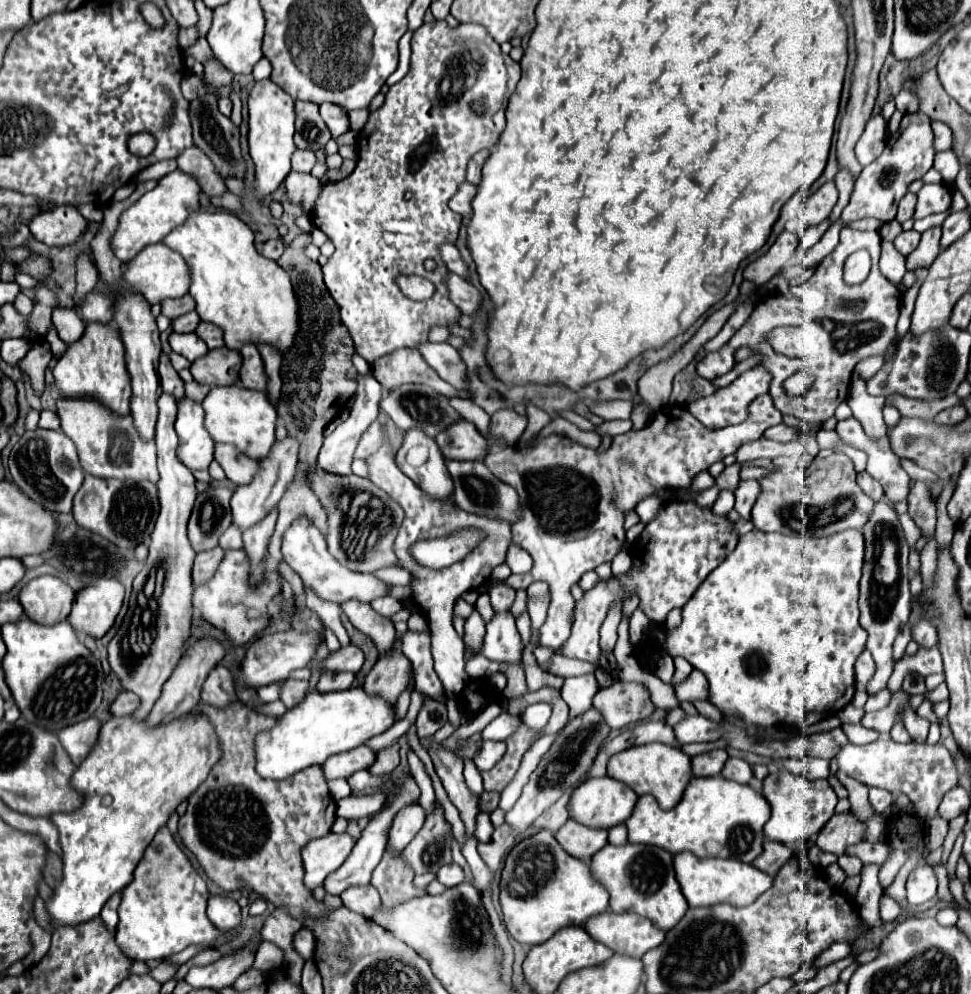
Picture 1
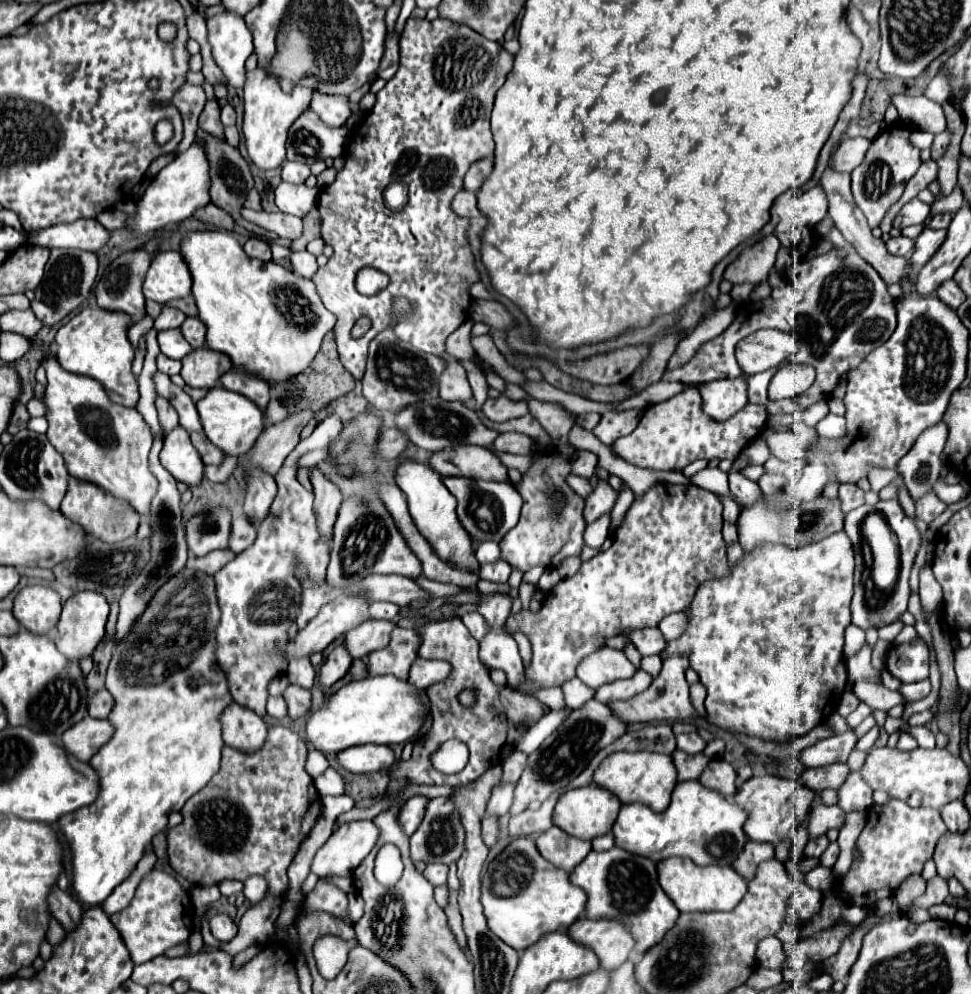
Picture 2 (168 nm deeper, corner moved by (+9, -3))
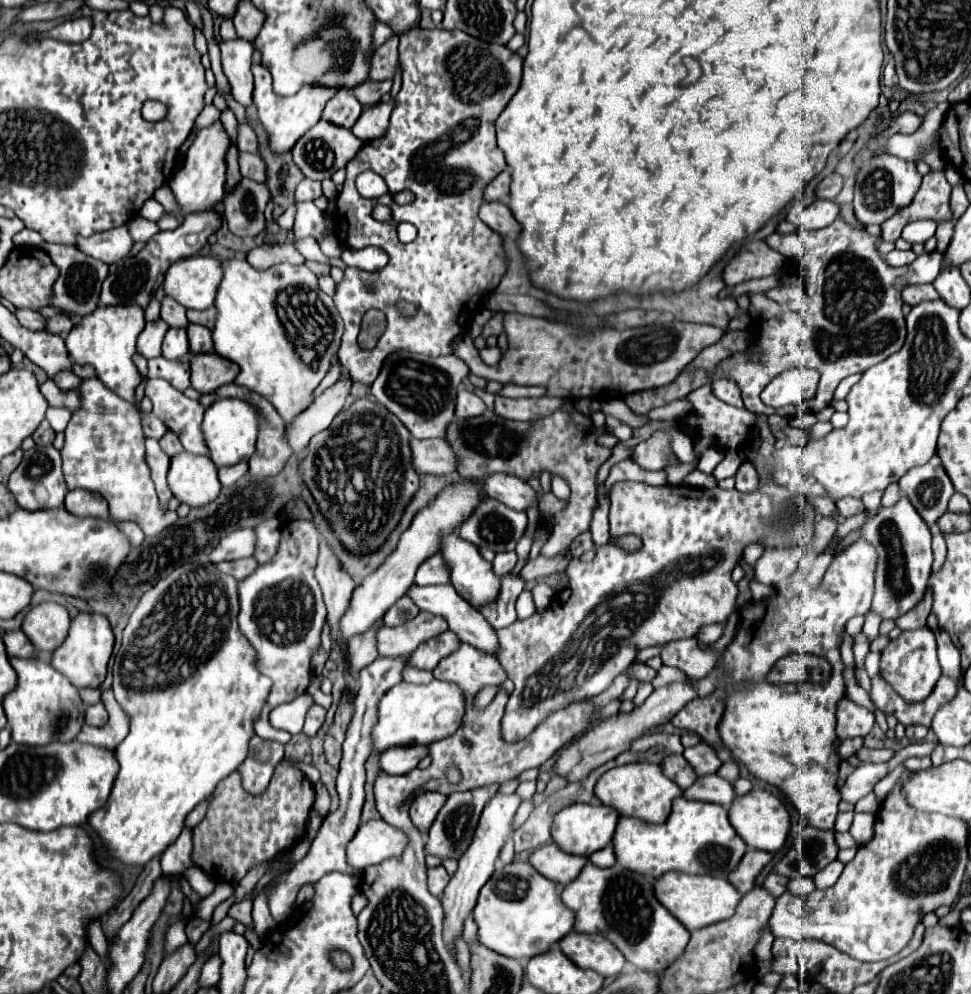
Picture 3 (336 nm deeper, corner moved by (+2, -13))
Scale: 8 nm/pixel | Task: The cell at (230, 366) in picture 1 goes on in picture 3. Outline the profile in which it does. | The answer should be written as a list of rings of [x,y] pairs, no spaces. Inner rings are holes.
[[[203,353],[191,357],[191,387],[195,387],[199,393],[213,393],[221,385],[233,383],[237,373],[237,363],[217,353]]]

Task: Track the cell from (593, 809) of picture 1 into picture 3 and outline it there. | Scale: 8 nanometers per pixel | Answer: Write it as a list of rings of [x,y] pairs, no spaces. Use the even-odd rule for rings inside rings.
[[[597,801],[595,803],[575,803],[555,815],[553,825],[551,825],[551,837],[561,851],[567,851],[569,855],[575,853],[575,855],[589,857],[591,853],[611,843],[617,821],[619,821],[619,813],[613,807],[607,807]]]

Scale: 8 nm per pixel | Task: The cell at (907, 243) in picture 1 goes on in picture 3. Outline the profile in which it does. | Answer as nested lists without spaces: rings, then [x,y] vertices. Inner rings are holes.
[[[895,249],[895,251],[891,251],[889,255],[885,255],[885,259],[887,259],[889,265],[893,265],[893,267],[901,267],[901,265],[909,265],[909,263],[913,263],[913,261],[917,259],[917,255],[915,255],[913,251],[899,251],[899,249]]]

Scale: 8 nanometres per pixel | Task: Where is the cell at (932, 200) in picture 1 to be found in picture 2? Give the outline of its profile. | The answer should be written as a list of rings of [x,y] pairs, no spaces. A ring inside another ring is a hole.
[[[912,199],[910,203],[906,203],[902,207],[898,217],[894,219],[894,227],[896,229],[904,229],[908,225],[922,225],[926,221],[928,213],[930,213],[930,205],[922,203],[920,199]]]

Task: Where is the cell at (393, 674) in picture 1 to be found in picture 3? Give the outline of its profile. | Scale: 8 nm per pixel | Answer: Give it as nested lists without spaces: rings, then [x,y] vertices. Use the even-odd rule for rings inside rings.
[[[445,631],[443,635],[431,637],[427,641],[423,641],[411,655],[409,655],[409,665],[425,669],[425,671],[433,671],[441,659],[445,659],[447,655],[451,655],[451,651],[455,651],[455,647],[459,645],[459,637],[453,631]]]

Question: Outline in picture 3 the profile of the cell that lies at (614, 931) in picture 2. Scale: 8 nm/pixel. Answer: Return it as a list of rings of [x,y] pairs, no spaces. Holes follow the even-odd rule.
[[[571,931],[561,939],[559,947],[577,967],[599,971],[603,977],[617,977],[625,965],[623,953],[599,933],[587,935]]]

